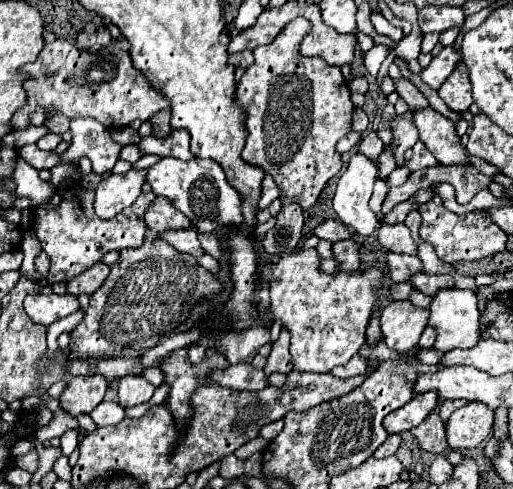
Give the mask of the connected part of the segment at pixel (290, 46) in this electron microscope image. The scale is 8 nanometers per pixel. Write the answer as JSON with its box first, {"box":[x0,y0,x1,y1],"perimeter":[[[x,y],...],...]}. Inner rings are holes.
{"box":[236,19,354,209],"perimeter":[[[296,19],[296,21],[292,21],[290,25],[286,25],[286,29],[284,29],[284,33],[280,33],[280,37],[276,37],[276,41],[272,41],[272,43],[268,43],[268,45],[264,45],[264,47],[256,47],[254,49],[254,63],[244,71],[244,75],[242,75],[242,79],[238,81],[238,85],[236,85],[236,103],[246,111],[246,129],[248,129],[248,139],[246,139],[246,147],[244,147],[244,151],[242,151],[242,159],[246,161],[246,163],[250,163],[250,165],[258,165],[260,169],[264,169],[264,173],[268,173],[268,175],[272,175],[272,179],[274,179],[274,183],[278,185],[278,189],[280,189],[280,201],[282,201],[282,195],[286,197],[286,199],[292,199],[292,201],[296,201],[302,209],[310,209],[314,203],[316,203],[316,199],[318,199],[318,195],[320,195],[320,191],[324,189],[324,185],[328,183],[328,179],[330,177],[334,177],[340,169],[342,169],[342,157],[340,157],[340,153],[336,151],[336,143],[338,143],[338,139],[342,139],[346,133],[350,133],[352,131],[352,111],[354,111],[354,105],[352,105],[352,101],[350,101],[350,89],[348,89],[348,83],[346,83],[346,79],[342,77],[342,73],[340,73],[340,67],[336,67],[336,65],[328,65],[326,61],[322,61],[320,57],[300,57],[300,53],[298,53],[298,47],[300,47],[300,41],[304,39],[304,33],[308,31],[308,21],[304,21],[304,19]]]}

